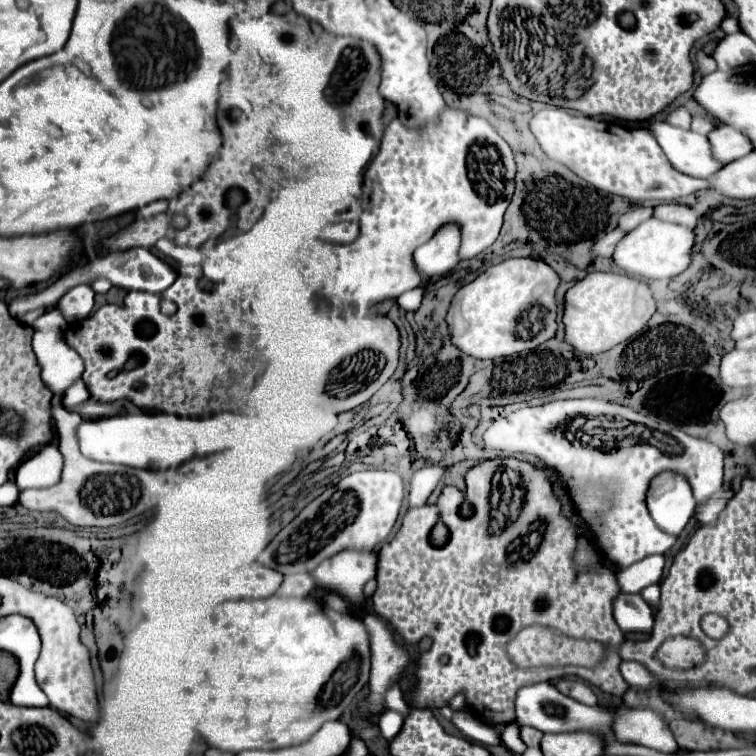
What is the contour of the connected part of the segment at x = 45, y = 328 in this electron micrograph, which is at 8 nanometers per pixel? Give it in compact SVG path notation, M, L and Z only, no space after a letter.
M48 309L32 325L34 327L32 347L34 347L34 353L38 357L38 365L42 369L42 381L56 395L64 393L70 385L74 385L78 379L82 379L82 373L84 373L84 361L82 361L82 357L72 347L68 347L64 343L64 337L62 337L62 331L60 331L60 327L64 327L64 325L66 325L64 317L60 315L60 311L54 311L54 309Z

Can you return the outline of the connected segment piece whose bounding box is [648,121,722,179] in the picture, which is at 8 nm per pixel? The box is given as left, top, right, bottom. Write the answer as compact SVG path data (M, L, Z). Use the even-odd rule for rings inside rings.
M652 121L648 127L652 127L660 147L664 149L668 161L676 171L708 179L708 175L716 173L722 167L720 163L716 163L716 159L712 159L710 143L704 135L684 131L664 121Z

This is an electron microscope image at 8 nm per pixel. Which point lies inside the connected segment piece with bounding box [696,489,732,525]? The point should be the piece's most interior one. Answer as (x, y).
(708, 511)

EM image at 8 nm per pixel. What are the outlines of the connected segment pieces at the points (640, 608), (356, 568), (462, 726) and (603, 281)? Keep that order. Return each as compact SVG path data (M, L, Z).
M618 593L613 615L624 631L650 631L654 623L652 607L638 593Z
M344 551L320 563L310 575L316 581L316 587L328 589L344 597L356 607L366 605L364 585L376 573L376 553L374 551Z
M454 711L452 723L472 741L484 743L484 745L498 745L500 743L500 733L486 725L484 721L476 719L474 715L468 715L466 711Z
M588 273L564 295L564 341L578 353L598 355L636 335L656 311L644 281L616 273Z

